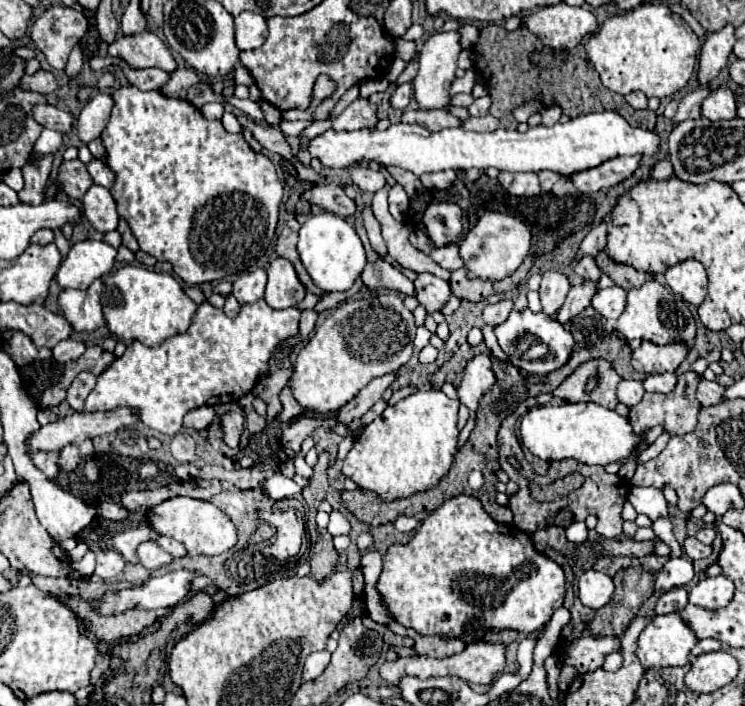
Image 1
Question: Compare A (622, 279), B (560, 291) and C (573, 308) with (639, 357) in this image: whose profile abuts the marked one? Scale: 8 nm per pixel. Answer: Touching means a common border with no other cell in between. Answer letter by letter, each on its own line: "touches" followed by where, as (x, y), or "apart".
A: apart
B: apart
C: apart

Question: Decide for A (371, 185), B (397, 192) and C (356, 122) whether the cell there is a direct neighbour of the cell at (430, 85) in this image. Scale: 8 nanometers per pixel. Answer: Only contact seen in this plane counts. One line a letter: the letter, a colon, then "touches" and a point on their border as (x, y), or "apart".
A: apart
B: apart
C: apart

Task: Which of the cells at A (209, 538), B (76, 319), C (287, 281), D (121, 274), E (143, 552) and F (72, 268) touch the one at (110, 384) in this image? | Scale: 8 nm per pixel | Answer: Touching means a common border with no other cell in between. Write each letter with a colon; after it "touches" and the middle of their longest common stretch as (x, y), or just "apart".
A: apart
B: apart
C: touches (276, 308)
D: touches (168, 338)
E: apart
F: apart

